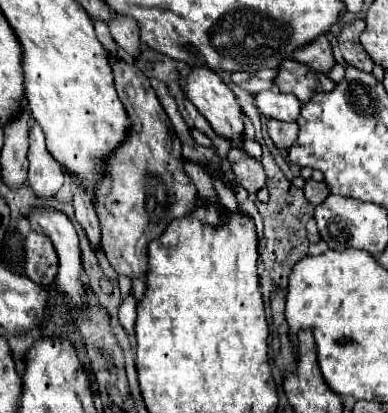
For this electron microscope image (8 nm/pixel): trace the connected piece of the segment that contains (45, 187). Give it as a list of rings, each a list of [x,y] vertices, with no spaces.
[[[33,125],[29,135],[29,185],[39,199],[51,199],[63,185],[63,169],[49,155],[45,135],[39,125]]]

